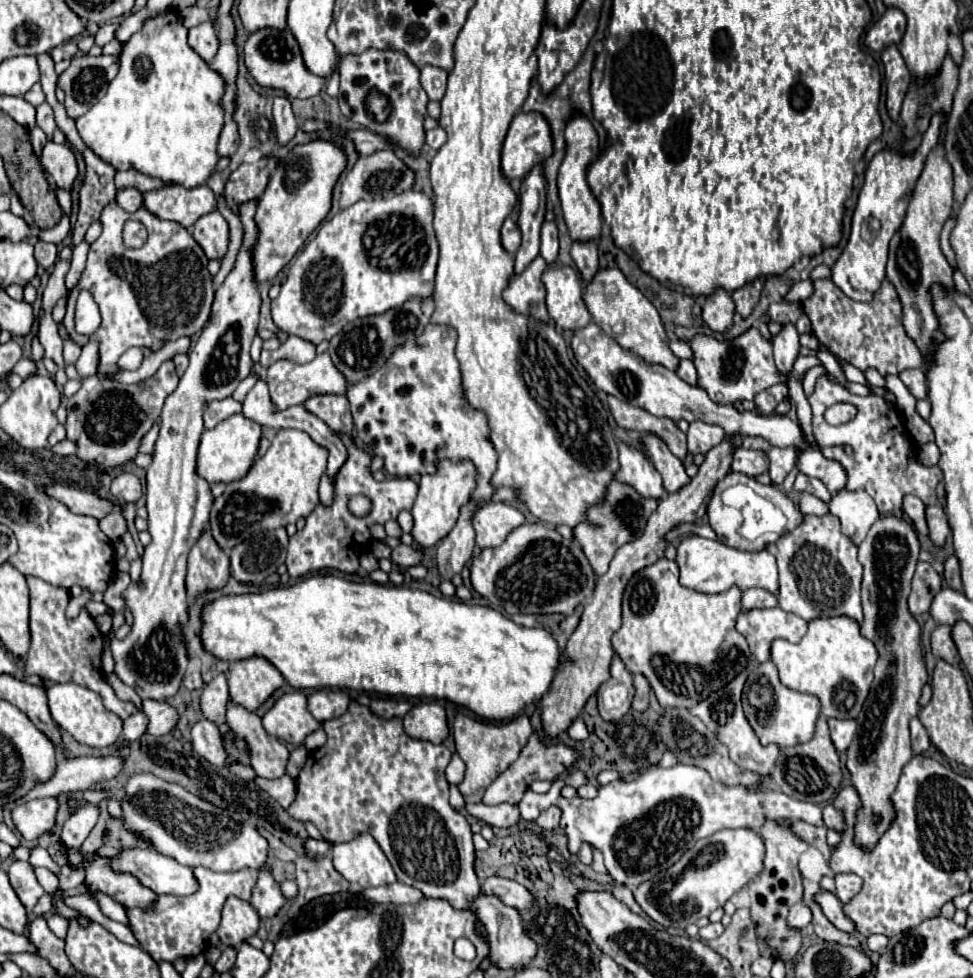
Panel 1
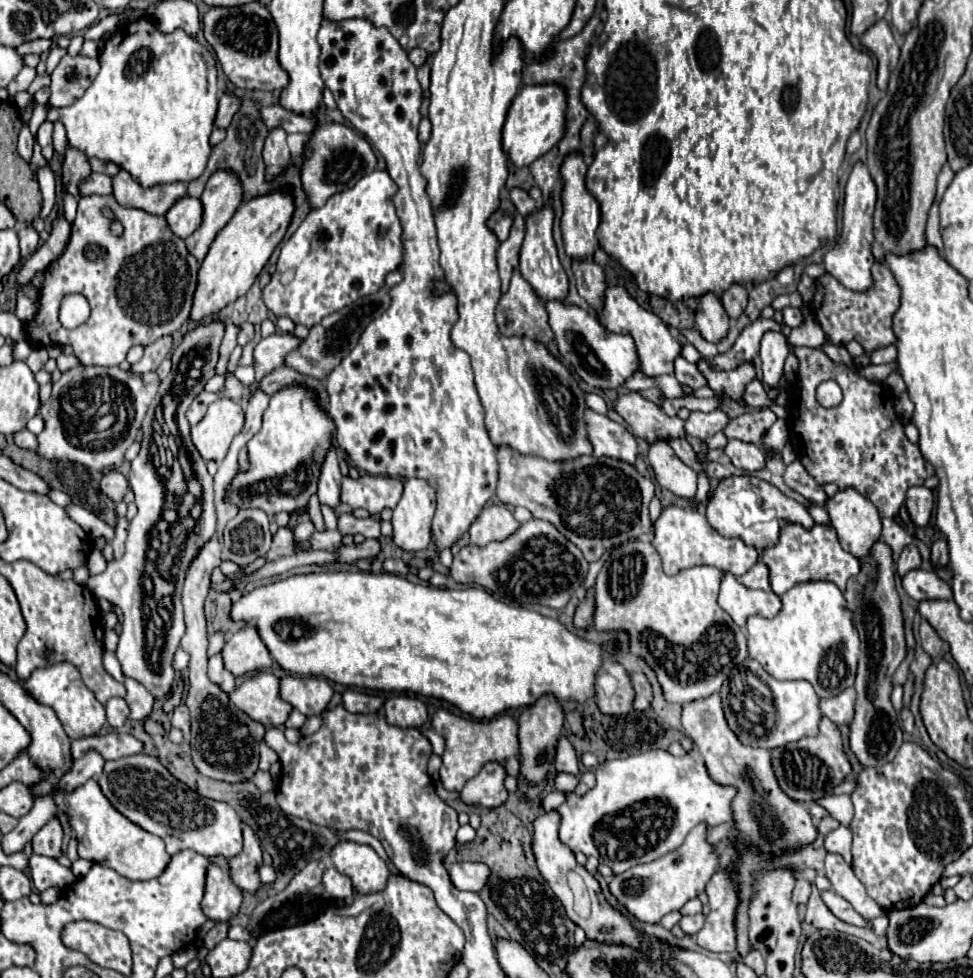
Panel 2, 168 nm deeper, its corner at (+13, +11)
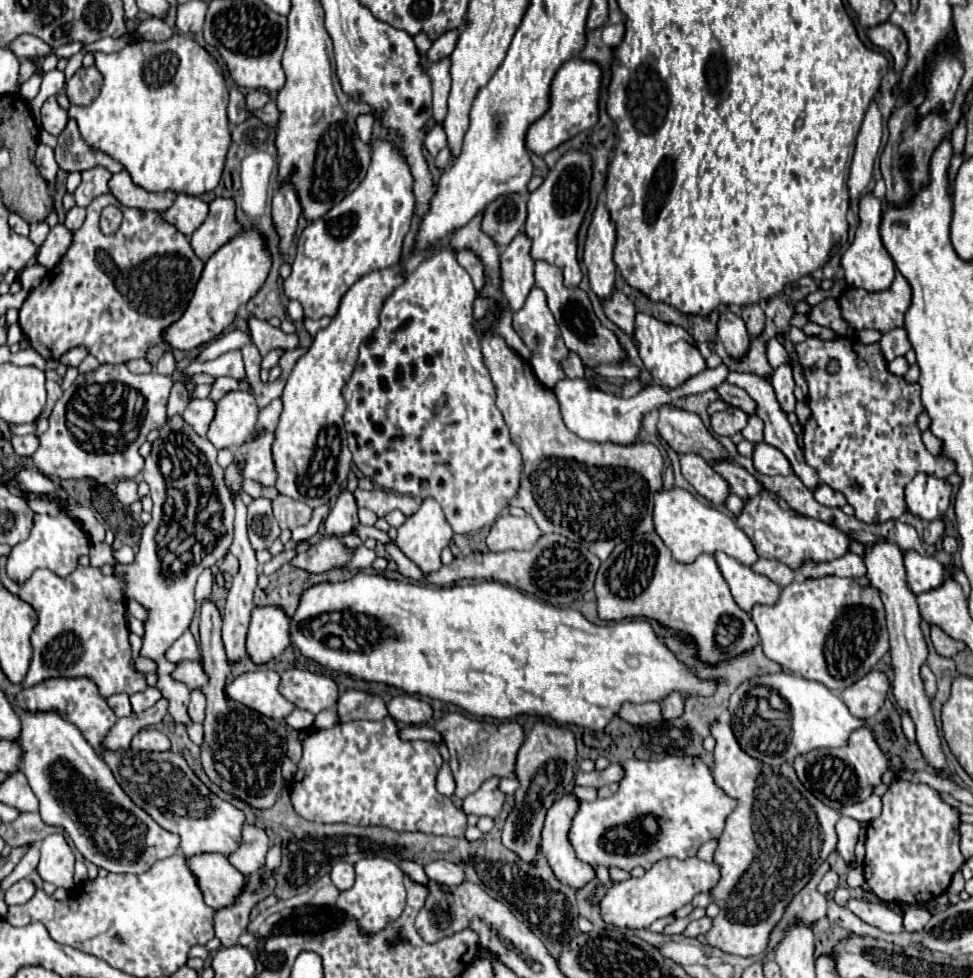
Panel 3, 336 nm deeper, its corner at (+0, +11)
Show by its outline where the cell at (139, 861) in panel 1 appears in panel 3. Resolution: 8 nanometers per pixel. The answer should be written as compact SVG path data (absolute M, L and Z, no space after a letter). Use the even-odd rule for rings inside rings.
M17 707L15 711L23 723L23 731L19 737L19 743L23 749L21 771L29 779L29 785L39 799L41 819L47 825L63 827L71 835L75 847L81 851L81 855L87 861L91 861L97 867L103 867L111 873L145 873L145 869L151 869L153 863L157 863L165 857L171 857L177 851L179 837L165 831L163 827L159 827L143 809L139 809L123 793L123 789L115 781L111 769L95 753L95 749L85 741L85 737L73 723L69 723L67 719L63 719L59 713L53 713L53 711L29 713L27 709L21 709L21 707Z

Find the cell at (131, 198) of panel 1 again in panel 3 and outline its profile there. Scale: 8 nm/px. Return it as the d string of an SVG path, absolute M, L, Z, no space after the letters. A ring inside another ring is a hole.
M93 167L81 173L83 179L79 189L75 191L75 201L79 207L87 207L95 197L109 193L109 177L111 173L105 167Z

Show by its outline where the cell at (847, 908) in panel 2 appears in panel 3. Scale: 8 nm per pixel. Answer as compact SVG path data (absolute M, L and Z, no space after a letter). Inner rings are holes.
M849 899L847 909L853 911L861 921L879 927L885 933L903 931L901 915L897 915L897 913L893 913L893 911L881 907L881 905L875 905L875 903L869 903L869 901L863 901L863 899Z

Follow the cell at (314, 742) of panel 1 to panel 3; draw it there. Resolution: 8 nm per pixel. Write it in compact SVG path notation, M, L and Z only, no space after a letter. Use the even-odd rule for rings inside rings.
M295 709L295 711L287 717L287 725L291 725L291 727L297 729L297 731L305 731L305 729L309 729L309 727L313 725L313 719L315 719L313 713L303 711L303 709Z

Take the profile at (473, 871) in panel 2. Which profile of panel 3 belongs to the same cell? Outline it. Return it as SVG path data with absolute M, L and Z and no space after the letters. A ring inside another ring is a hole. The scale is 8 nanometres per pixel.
M433 861L433 863L425 865L425 873L431 881L447 883L453 889L465 881L463 869L457 863L451 863L451 861Z

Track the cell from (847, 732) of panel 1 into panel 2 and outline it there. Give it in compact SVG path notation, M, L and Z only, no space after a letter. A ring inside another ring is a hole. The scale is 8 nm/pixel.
M848 687L834 697L820 699L820 709L828 719L832 719L840 727L848 725L854 719L854 703L856 703L856 691L854 687Z

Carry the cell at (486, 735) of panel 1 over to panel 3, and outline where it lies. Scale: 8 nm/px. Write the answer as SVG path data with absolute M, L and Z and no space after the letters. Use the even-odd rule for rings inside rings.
M447 713L441 721L435 723L435 729L443 735L451 751L451 771L457 783L455 795L459 799L465 799L467 795L475 793L489 777L497 775L497 777L515 779L517 751L525 739L523 727L517 721L485 723L485 721L469 719L461 713Z

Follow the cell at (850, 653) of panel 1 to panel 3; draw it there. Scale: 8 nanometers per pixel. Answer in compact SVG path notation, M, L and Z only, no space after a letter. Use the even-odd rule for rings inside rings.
M829 575L829 577L821 577L821 579L795 581L781 591L781 597L773 607L755 605L751 611L751 619L759 629L763 653L771 661L779 663L781 667L789 669L795 675L819 681L825 687L829 687L831 691L843 691L845 687L857 683L889 651L885 609L883 609L877 589L873 589L873 587L863 589L857 585L857 581L847 579L847 577ZM839 617L841 617L841 639L831 639L831 633L835 631L835 623Z

